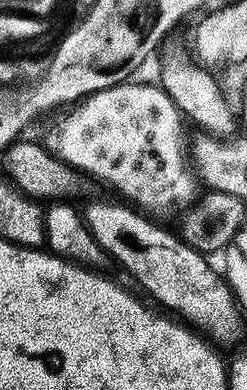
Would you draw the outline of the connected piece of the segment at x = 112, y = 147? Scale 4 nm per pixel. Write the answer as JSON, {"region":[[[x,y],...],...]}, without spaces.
{"region":[[[121,82],[112,88],[103,88],[71,105],[65,111],[68,112],[65,116],[58,117],[45,130],[42,137],[44,149],[63,164],[75,168],[77,172],[89,172],[94,179],[109,184],[114,191],[125,196],[121,196],[125,201],[131,202],[137,209],[153,217],[164,218],[160,216],[172,216],[175,212],[183,213],[197,203],[198,193],[202,188],[190,159],[189,141],[184,141],[185,117],[180,115],[178,106],[164,93],[163,88],[155,83],[132,83]]]}

